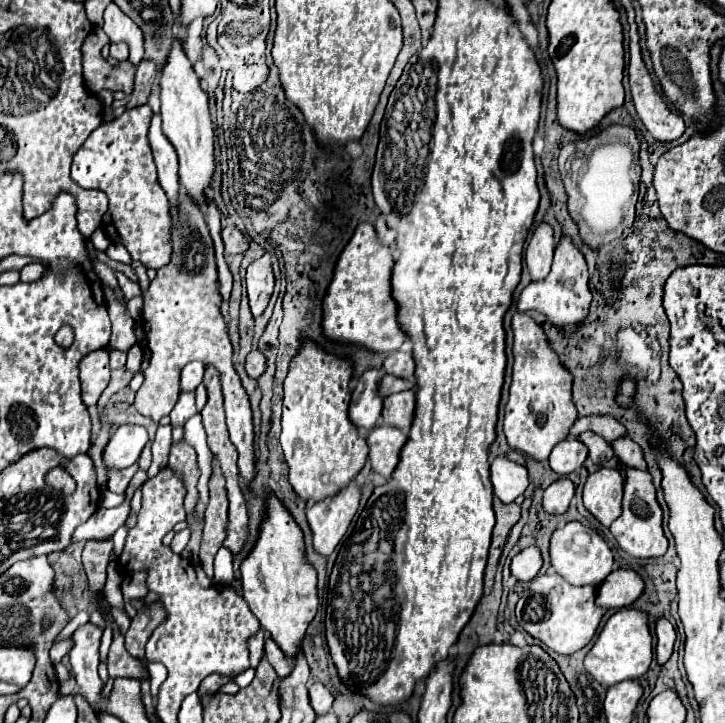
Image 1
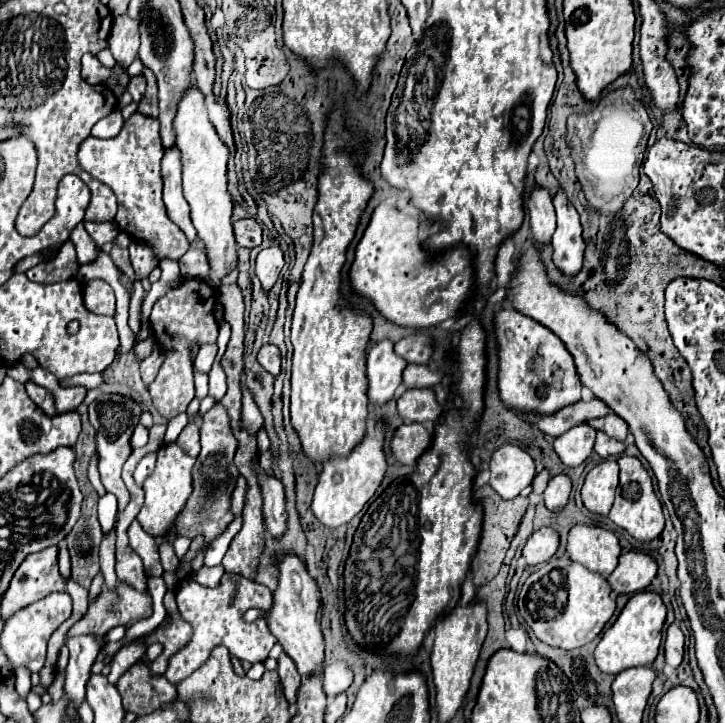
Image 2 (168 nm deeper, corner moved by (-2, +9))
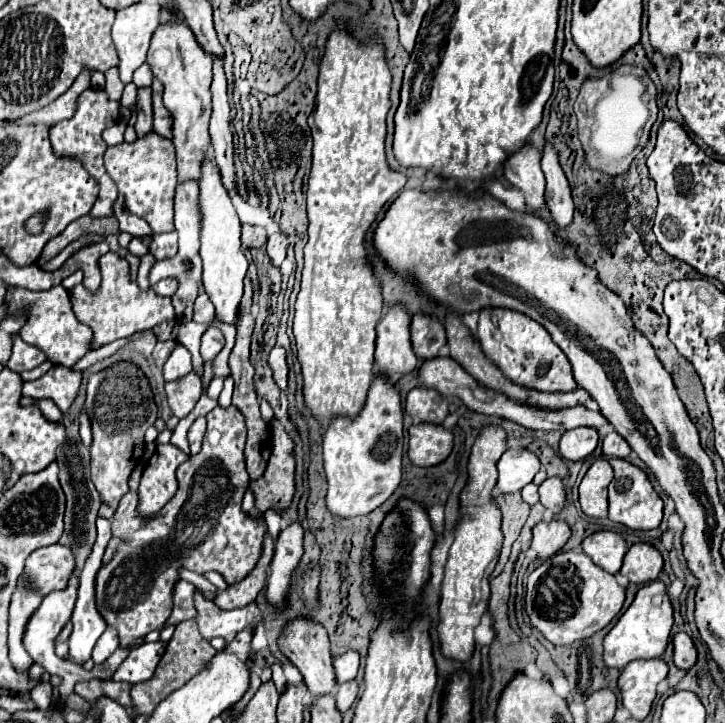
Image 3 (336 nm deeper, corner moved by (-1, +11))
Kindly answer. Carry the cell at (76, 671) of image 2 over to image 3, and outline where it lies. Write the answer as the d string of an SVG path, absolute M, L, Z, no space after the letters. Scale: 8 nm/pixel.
M99 516L97 518L97 542L95 542L95 548L93 548L91 556L87 558L85 568L79 574L79 596L77 596L77 604L75 604L73 616L71 616L73 632L71 632L69 640L67 640L67 644L69 644L69 656L79 666L83 666L83 662L87 662L91 658L91 650L93 650L95 642L99 640L99 636L107 628L105 622L103 622L103 618L101 618L101 614L97 612L97 606L95 606L95 574L101 568L101 558L103 558L103 552L105 552L109 540L111 540L111 522L107 518L103 518L103 516Z

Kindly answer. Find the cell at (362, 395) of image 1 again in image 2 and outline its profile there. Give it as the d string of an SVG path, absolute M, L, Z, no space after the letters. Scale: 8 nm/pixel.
M392 340L376 342L368 352L368 400L378 406L388 402L402 384L404 366L406 362L394 352Z

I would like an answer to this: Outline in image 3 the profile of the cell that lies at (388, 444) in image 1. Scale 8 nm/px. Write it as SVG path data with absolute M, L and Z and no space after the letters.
M415 424L409 428L407 456L415 466L435 466L453 448L453 434L437 424Z

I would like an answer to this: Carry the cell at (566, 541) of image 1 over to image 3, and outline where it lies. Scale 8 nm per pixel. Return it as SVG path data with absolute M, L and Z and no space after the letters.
M593 532L581 542L581 550L609 574L617 574L625 554L625 540L615 532Z

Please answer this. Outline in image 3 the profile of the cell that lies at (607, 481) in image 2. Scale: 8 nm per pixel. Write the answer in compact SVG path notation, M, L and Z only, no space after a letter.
M601 458L591 464L585 478L579 484L579 502L581 510L591 518L607 516L607 486L613 478L611 464Z

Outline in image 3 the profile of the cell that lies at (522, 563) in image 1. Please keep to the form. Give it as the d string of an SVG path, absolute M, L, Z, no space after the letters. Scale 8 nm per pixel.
M561 520L539 522L533 528L531 548L537 552L537 558L547 560L565 546L569 536L571 536L571 530L569 530L567 522L561 522Z

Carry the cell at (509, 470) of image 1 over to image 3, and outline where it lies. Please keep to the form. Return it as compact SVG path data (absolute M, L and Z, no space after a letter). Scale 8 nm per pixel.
M507 448L497 462L497 484L495 494L519 492L525 484L533 482L533 476L539 472L537 456L527 448Z

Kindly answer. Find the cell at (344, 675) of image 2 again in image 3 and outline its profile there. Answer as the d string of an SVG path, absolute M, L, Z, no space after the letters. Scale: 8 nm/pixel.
M349 650L349 652L341 654L341 656L337 656L333 660L333 668L335 668L337 686L353 680L357 676L357 670L359 670L359 654L353 652L353 650Z

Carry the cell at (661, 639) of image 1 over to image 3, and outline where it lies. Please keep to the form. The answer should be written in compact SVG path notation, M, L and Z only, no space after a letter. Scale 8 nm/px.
M679 632L673 638L673 662L681 670L687 670L697 662L695 646L693 646L691 638L685 632Z

